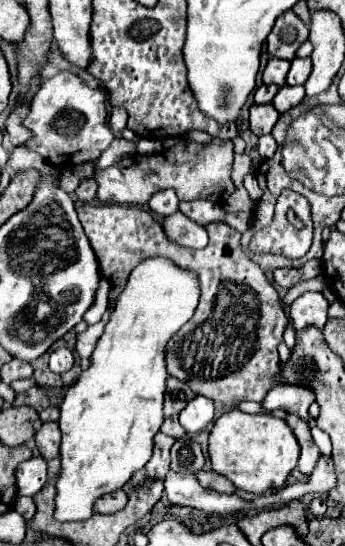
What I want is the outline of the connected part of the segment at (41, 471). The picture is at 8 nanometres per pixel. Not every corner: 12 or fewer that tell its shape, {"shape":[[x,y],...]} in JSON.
{"shape":[[33,456],[16,470],[18,496],[34,496],[47,481],[47,463]]}

